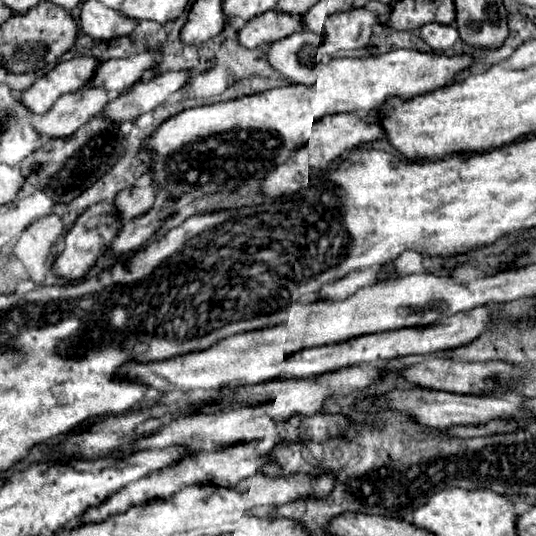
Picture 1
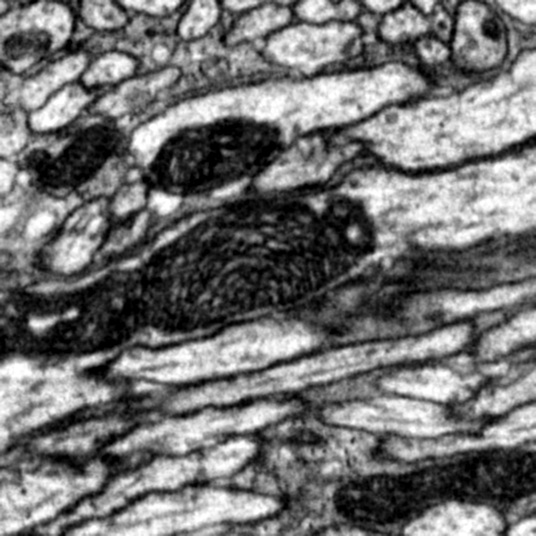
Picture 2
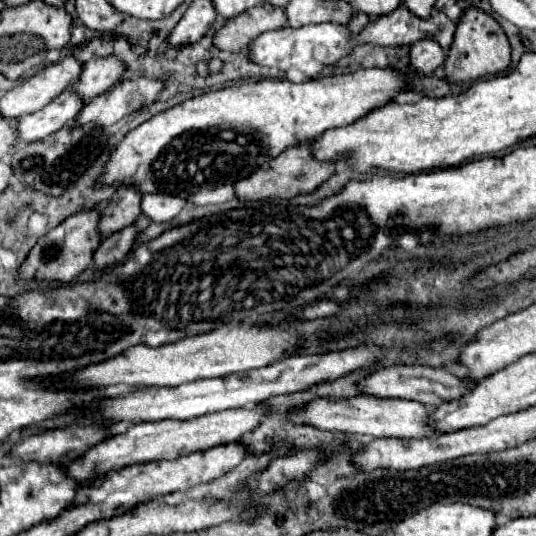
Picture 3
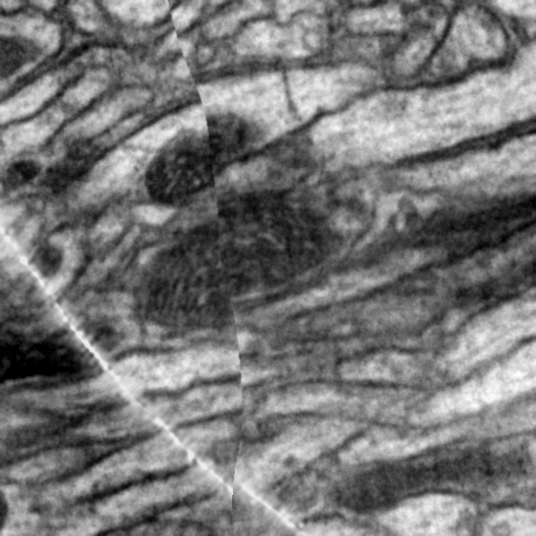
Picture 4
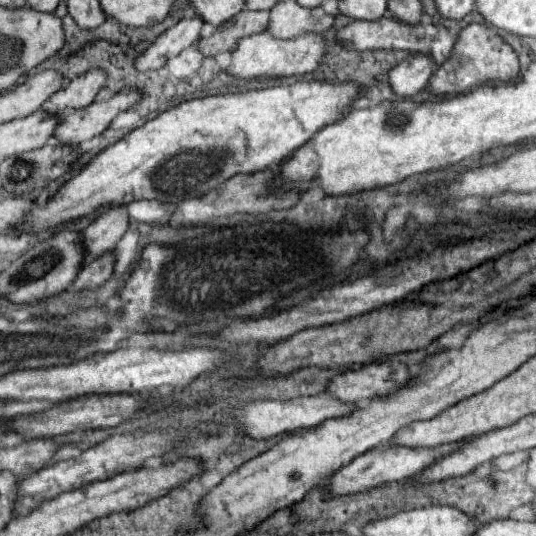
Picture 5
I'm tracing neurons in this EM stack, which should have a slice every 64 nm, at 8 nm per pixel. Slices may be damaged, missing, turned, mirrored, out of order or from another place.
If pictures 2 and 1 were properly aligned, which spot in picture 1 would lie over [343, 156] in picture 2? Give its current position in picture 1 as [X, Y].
[345, 145]

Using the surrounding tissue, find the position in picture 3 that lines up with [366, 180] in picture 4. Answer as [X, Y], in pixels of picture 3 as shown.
[372, 194]

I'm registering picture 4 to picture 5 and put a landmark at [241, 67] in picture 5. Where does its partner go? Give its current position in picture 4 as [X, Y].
[235, 53]

